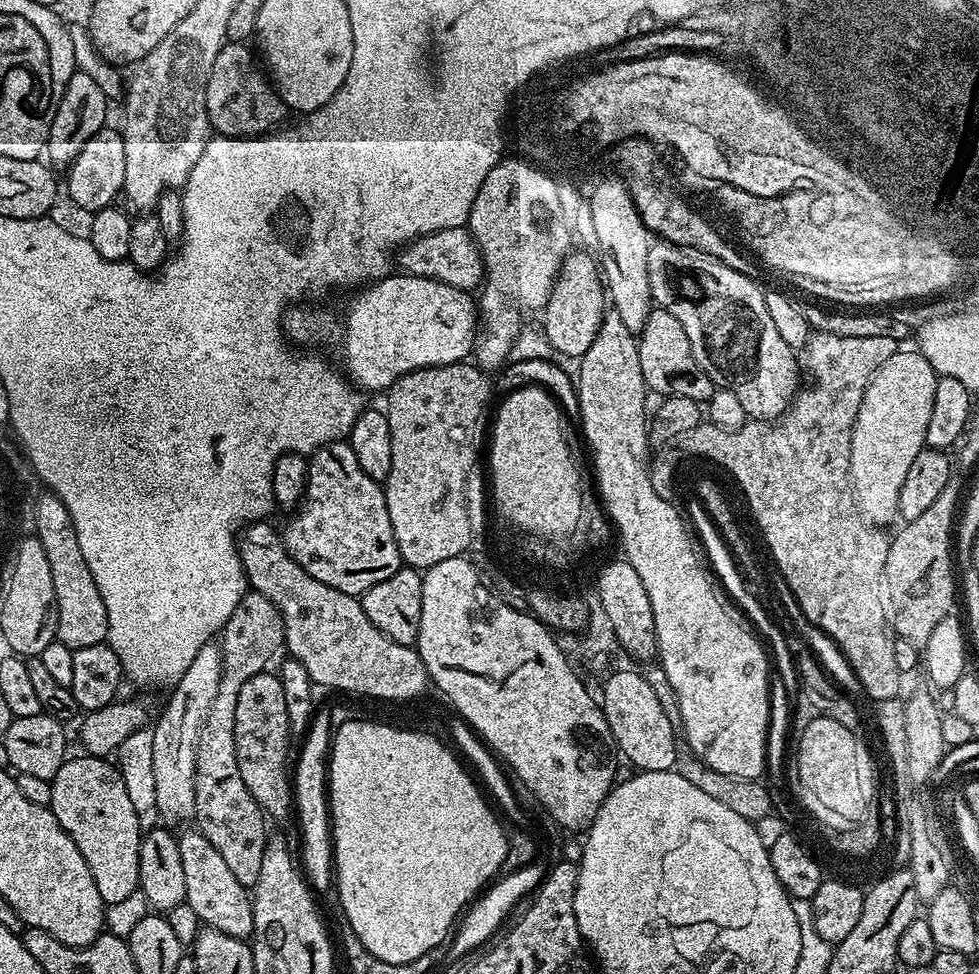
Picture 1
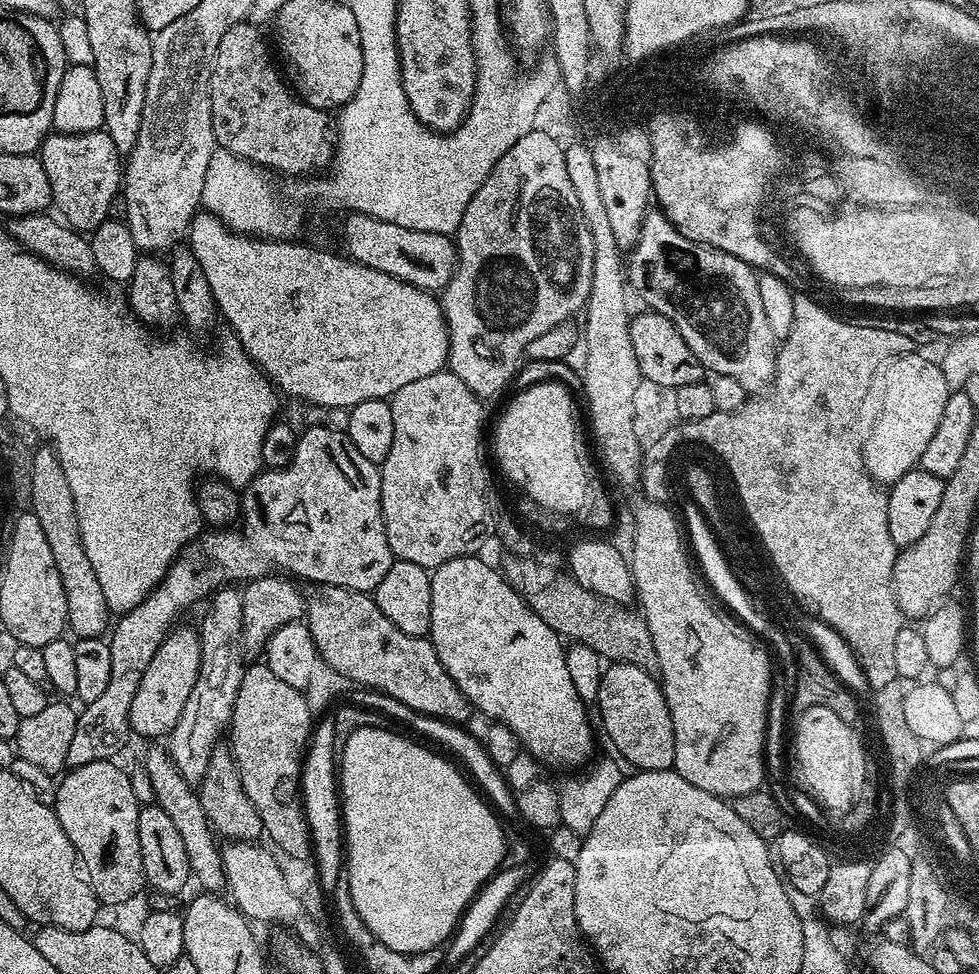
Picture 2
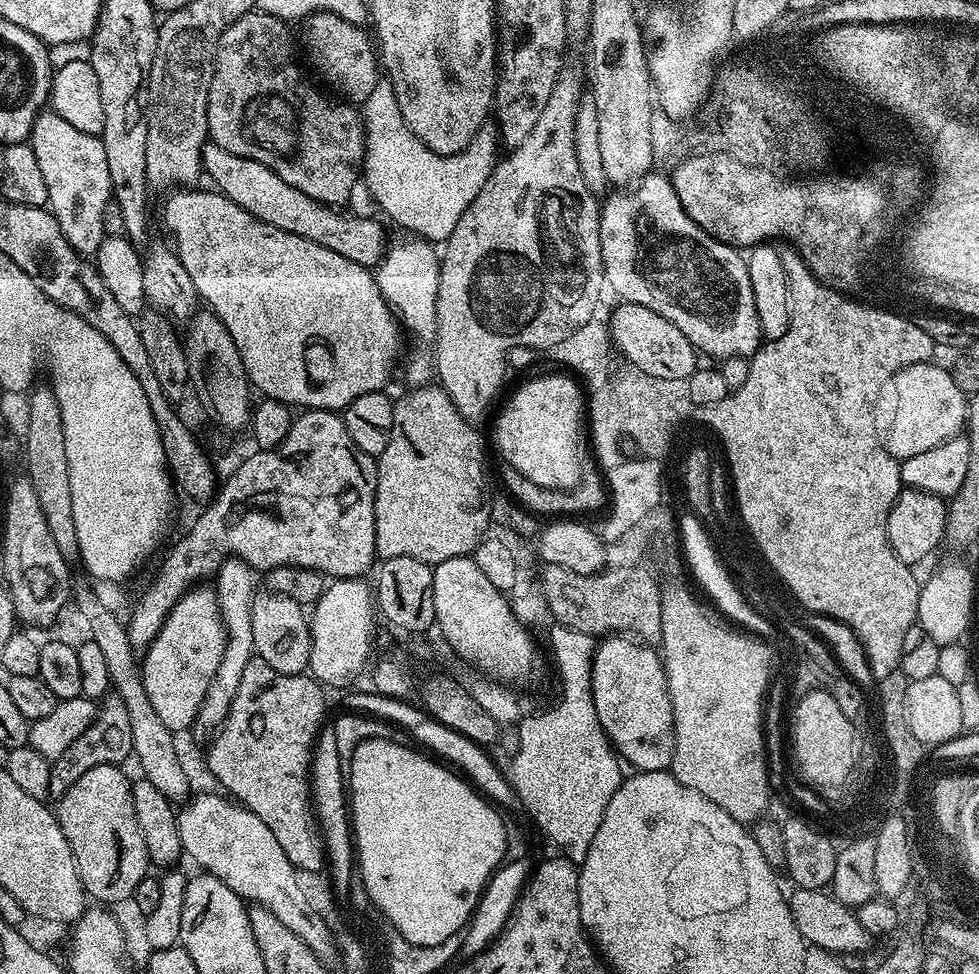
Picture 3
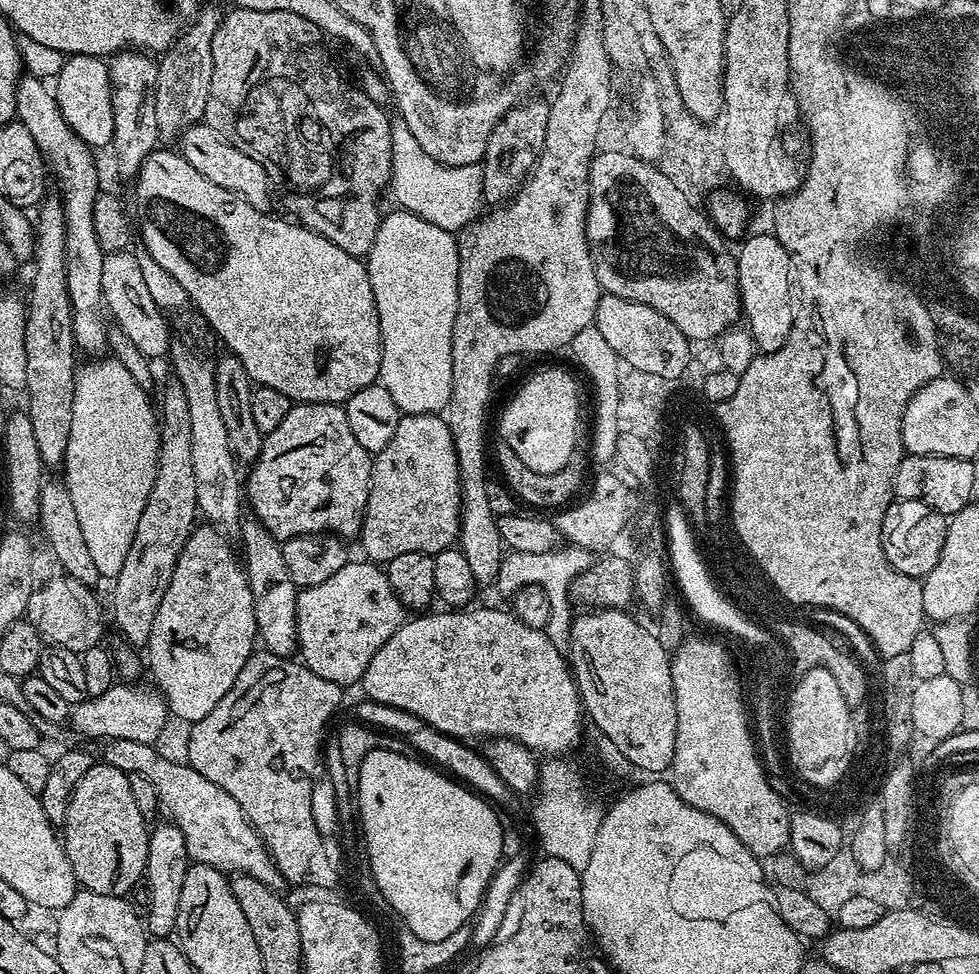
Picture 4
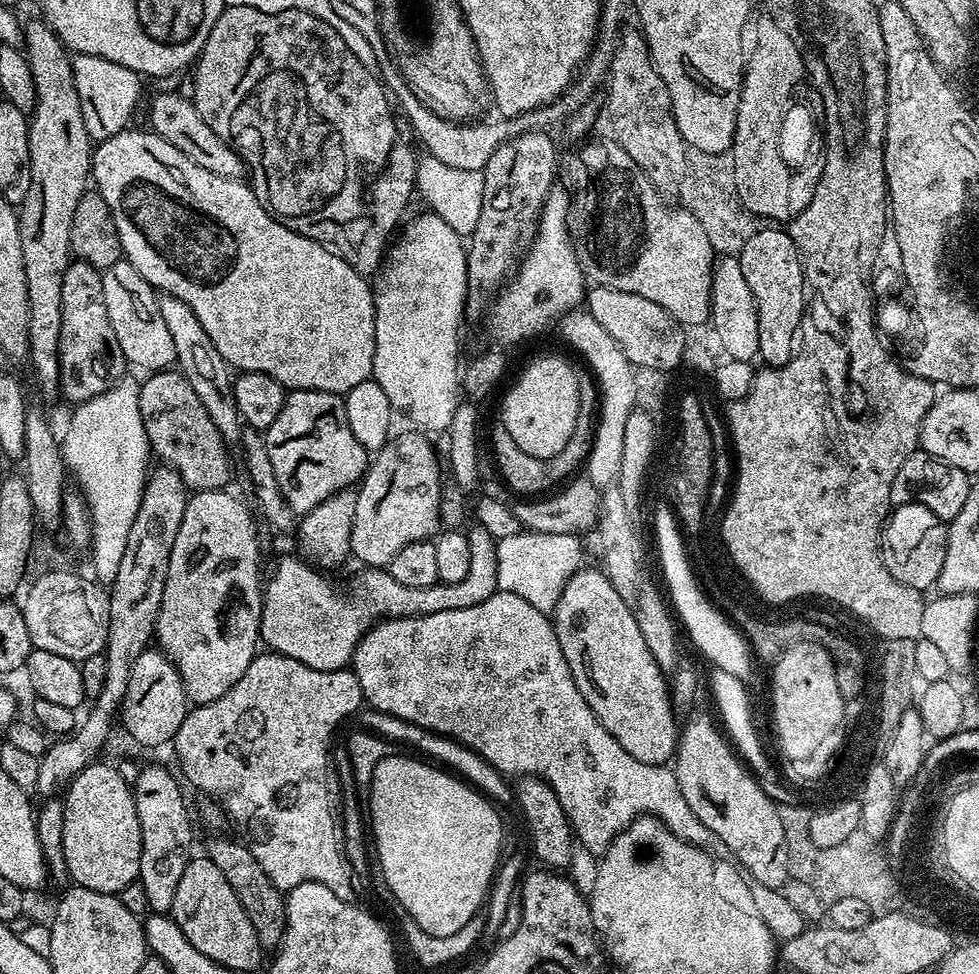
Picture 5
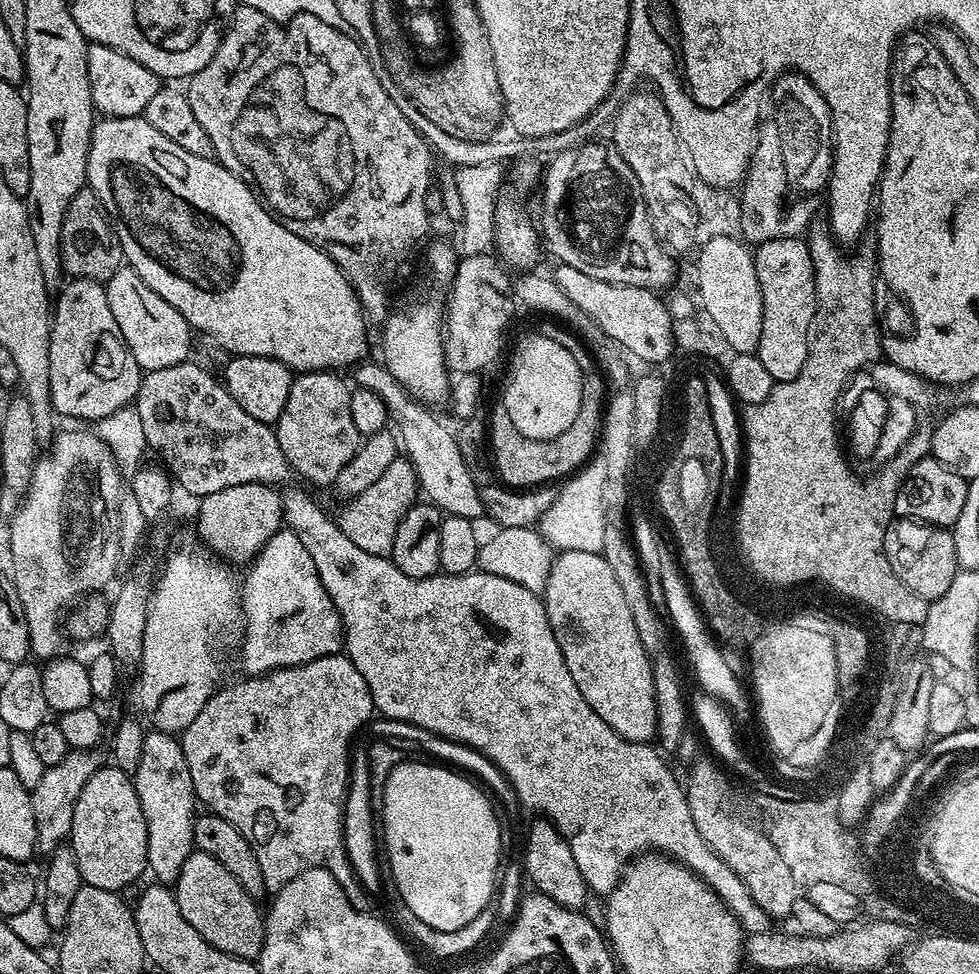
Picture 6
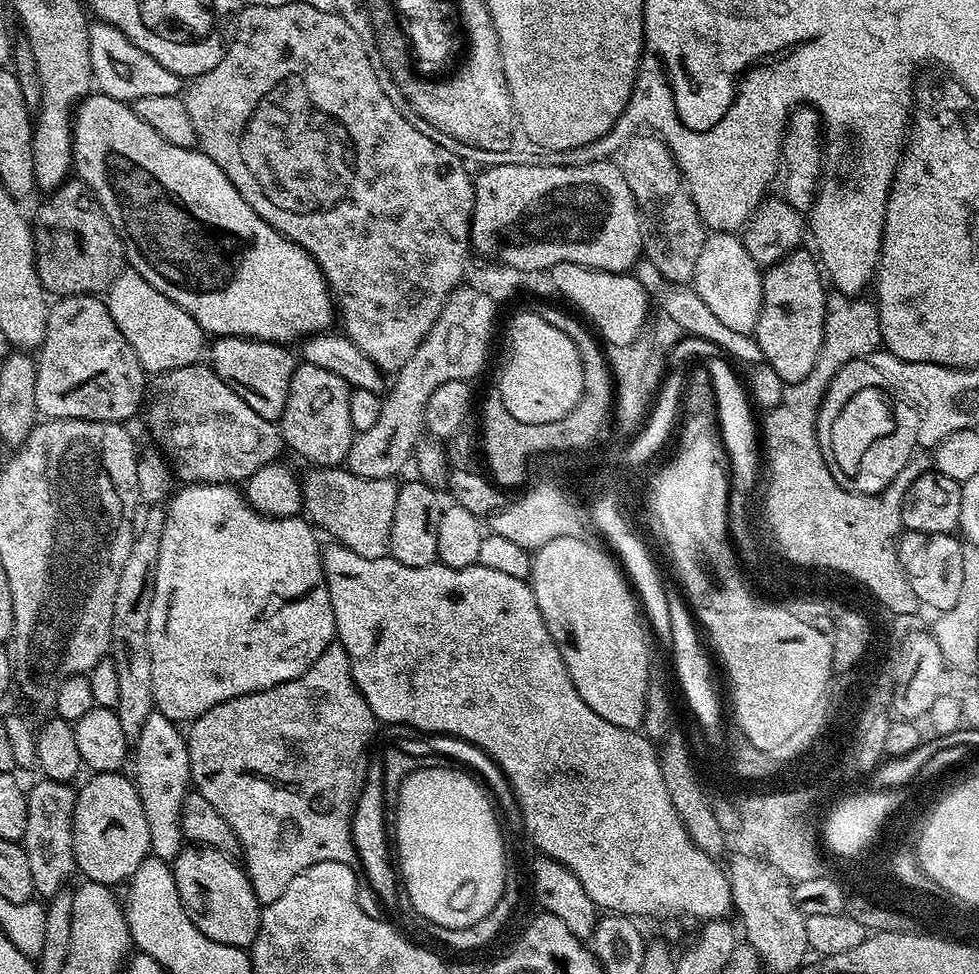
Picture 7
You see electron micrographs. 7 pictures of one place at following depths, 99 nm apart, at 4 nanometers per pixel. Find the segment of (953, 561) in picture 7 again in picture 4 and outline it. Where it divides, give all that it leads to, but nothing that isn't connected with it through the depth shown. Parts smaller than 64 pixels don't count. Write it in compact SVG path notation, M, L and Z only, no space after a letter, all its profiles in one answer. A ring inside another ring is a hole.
M893 499L886 510L886 518L882 518L882 550L894 566L907 576L923 578L938 566L938 558L942 558L942 546L946 546L946 530L949 517L938 510L913 500Z

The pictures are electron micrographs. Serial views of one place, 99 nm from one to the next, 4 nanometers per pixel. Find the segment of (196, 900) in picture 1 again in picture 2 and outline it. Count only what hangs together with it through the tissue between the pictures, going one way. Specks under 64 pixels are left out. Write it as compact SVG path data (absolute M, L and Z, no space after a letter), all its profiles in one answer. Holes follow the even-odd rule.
M163 747L150 749L142 766L150 778L153 799L172 818L175 827L180 831L195 883L198 882L203 887L201 889L210 894L223 891L227 885L224 857L219 843L216 844L217 837L211 829L205 811L202 810L199 793L182 778L181 772L173 764L172 757Z

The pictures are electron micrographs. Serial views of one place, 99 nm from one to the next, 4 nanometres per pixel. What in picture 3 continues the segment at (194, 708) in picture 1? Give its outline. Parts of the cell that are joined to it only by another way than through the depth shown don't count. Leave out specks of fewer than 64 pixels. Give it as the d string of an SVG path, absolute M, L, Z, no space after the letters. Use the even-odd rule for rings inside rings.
M226 558L214 577L214 591L220 617L228 635L226 650L222 654L222 662L218 666L218 674L210 682L210 690L206 690L206 698L202 698L202 706L196 715L194 728L201 732L205 738L211 737L220 723L226 718L230 710L230 702L234 702L234 694L238 694L238 682L242 682L242 670L246 670L246 662L253 658L254 635L251 611L258 593L256 587L257 577L254 570L246 562L235 558Z

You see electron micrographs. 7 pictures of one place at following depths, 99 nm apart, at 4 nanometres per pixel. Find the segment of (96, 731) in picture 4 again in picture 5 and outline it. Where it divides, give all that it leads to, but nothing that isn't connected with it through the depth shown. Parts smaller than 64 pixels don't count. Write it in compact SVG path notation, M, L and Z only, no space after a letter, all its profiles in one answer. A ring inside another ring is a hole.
M145 650L134 662L134 670L130 674L128 693L119 710L119 723L148 750L155 750L160 743L175 741L178 726L186 718L190 710L190 701L180 671L172 664L163 651Z

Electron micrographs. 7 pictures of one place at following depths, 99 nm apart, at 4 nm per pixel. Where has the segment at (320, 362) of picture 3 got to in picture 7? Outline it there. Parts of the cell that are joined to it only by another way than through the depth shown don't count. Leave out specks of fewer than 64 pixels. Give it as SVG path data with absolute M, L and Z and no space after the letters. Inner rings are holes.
M103 94L85 96L77 104L72 121L72 158L75 175L83 180L85 186L95 194L96 201L100 203L102 210L116 228L116 233L124 244L127 267L133 272L142 274L142 278L146 278L146 282L150 282L154 290L166 294L170 302L182 306L182 310L186 310L186 314L190 314L190 318L194 318L194 322L198 322L200 329L209 337L244 336L247 340L265 340L292 346L292 343L295 345L309 336L316 335L317 332L327 332L333 327L334 301L322 270L316 265L315 258L302 246L298 246L294 241L285 238L278 230L274 230L274 226L270 226L258 214L254 214L246 198L238 194L234 182L230 182L230 178L222 174L220 167L207 154L196 148L183 148L166 142L166 138L162 138L162 134L158 134L154 126L138 118L135 107L131 103L115 100Z

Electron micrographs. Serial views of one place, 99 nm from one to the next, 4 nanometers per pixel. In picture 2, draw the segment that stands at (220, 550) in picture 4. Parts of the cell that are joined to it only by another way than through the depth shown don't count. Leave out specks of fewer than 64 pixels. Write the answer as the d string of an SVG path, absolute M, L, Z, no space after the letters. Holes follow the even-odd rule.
M179 628L169 631L161 641L150 666L146 666L146 674L138 686L138 694L134 694L134 702L130 702L128 725L137 737L167 737L174 730L178 718L182 718L182 706L186 706L186 698L190 698L190 690L194 690L200 669L200 637L193 629L191 632L188 628Z

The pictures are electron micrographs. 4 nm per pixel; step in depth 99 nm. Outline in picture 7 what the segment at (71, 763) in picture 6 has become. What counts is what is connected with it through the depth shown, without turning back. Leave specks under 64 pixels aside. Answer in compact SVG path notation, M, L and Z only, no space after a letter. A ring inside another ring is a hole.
M39 779L27 791L27 820L23 846L29 859L30 874L39 897L51 898L61 891L71 872L75 871L73 856L73 812L76 805L75 789L57 780Z

